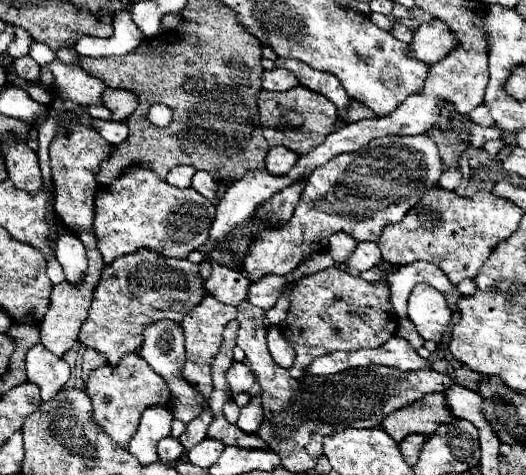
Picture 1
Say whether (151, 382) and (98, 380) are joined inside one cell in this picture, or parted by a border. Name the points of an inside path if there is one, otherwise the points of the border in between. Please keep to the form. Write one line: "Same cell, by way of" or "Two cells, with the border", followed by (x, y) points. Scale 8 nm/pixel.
Same cell, by way of (126, 385)

